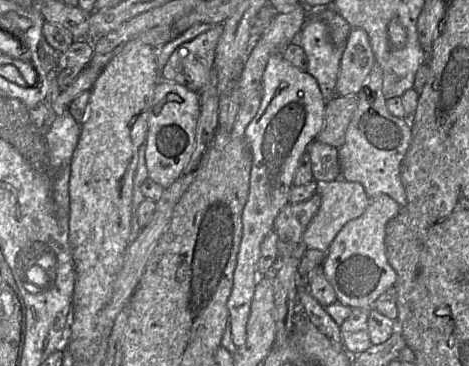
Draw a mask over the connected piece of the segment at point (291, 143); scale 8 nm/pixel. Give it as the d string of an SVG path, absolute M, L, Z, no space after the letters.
M283 52L270 56L262 75L260 91L260 107L243 137L251 151L252 167L248 198L242 212L242 239L227 302L232 340L237 348L244 345L247 339L251 304L260 276L258 262L261 245L268 233L273 231L277 215L289 203L299 160L322 130L327 104L316 79L286 61Z

